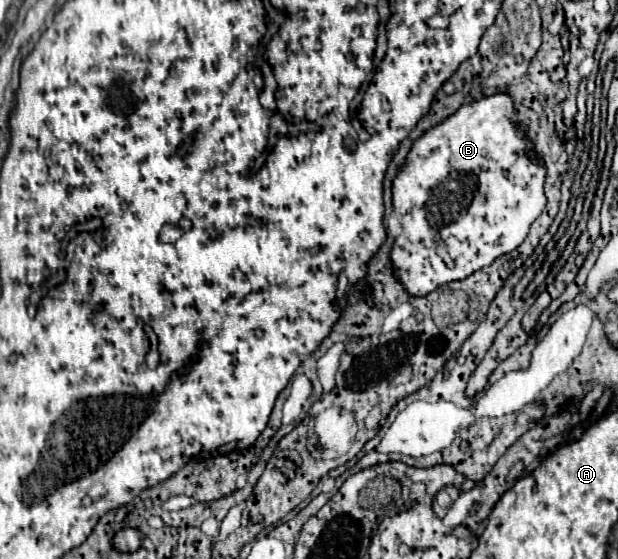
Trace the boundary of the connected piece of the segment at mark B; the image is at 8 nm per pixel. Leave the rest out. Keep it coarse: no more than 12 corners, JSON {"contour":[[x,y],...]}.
{"contour":[[514,101],[424,133],[392,187],[410,295],[514,251],[546,207]]}

